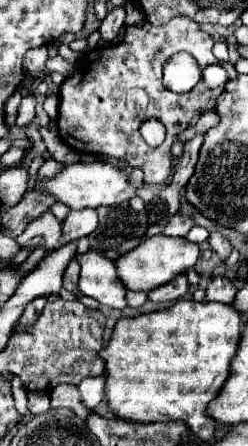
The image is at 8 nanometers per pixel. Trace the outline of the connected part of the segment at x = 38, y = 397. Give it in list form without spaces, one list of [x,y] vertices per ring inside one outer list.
[[[29,393],[27,395],[27,409],[33,415],[49,411],[49,395],[47,393]]]

